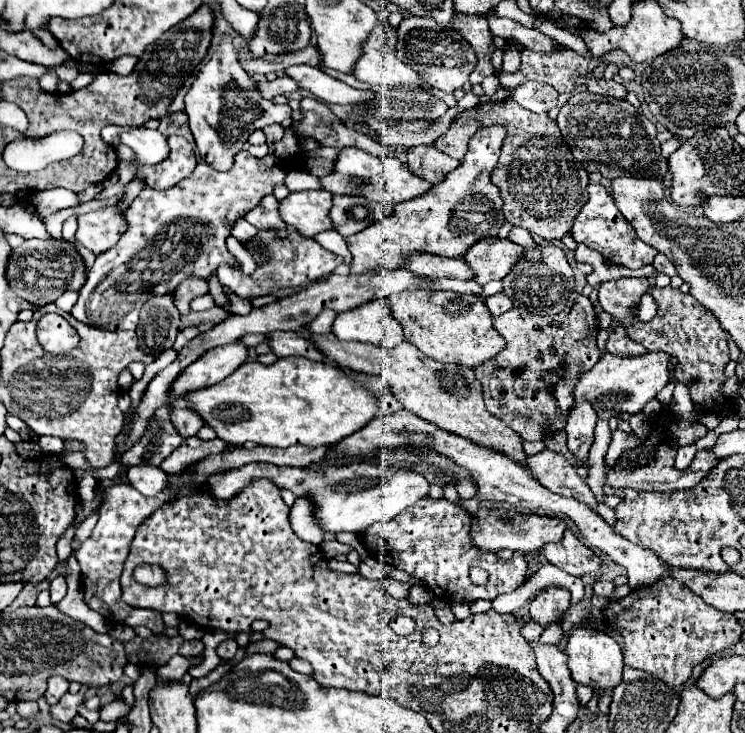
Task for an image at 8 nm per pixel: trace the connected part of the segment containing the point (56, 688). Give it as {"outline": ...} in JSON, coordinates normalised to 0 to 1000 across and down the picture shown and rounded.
{"outline":[[[81,922],[70,925],[70,930],[64,930],[64,941],[62,941],[62,947],[59,947],[62,958],[64,958],[67,963],[72,963],[72,960],[91,944],[91,936],[94,936],[94,930],[91,930],[89,925],[81,925]]]}

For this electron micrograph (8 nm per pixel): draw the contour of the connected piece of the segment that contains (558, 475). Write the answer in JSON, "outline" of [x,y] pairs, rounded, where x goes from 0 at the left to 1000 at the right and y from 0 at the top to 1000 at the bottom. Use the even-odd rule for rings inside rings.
{"outline":[[[728,614],[706,625],[706,636],[711,647],[738,671],[752,677],[779,679],[779,685],[789,685],[789,690],[805,696],[805,704],[821,718],[827,712],[827,698],[813,688],[800,685],[797,674],[789,668],[787,658],[773,647],[773,638],[749,617]]]}

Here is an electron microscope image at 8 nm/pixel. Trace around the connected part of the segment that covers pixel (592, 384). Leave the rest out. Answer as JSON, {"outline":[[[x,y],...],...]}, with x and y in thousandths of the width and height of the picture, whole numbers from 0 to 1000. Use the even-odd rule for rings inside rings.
{"outline":[[[813,480],[795,505],[776,513],[776,521],[768,532],[770,554],[779,548],[792,548],[808,573],[832,568],[835,562],[856,565],[862,562],[864,551],[872,548],[897,524],[897,491],[899,486],[891,480],[870,480],[864,486],[848,488],[835,488]]]}

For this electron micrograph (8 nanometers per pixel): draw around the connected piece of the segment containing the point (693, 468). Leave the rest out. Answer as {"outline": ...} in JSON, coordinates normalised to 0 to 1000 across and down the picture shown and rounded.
{"outline":[[[890,604],[881,617],[881,628],[875,628],[875,633],[864,636],[864,638],[854,638],[854,641],[819,641],[813,649],[813,663],[824,666],[824,668],[838,668],[838,666],[848,666],[856,671],[907,671],[907,668],[926,668],[932,663],[940,660],[940,655],[966,630],[966,625],[958,617],[950,614],[937,614],[934,625],[929,628],[929,633],[921,641],[907,641],[905,628],[907,622],[907,611],[901,610],[898,604]]]}

